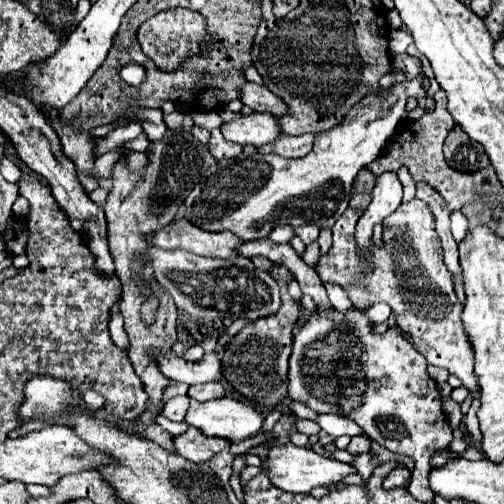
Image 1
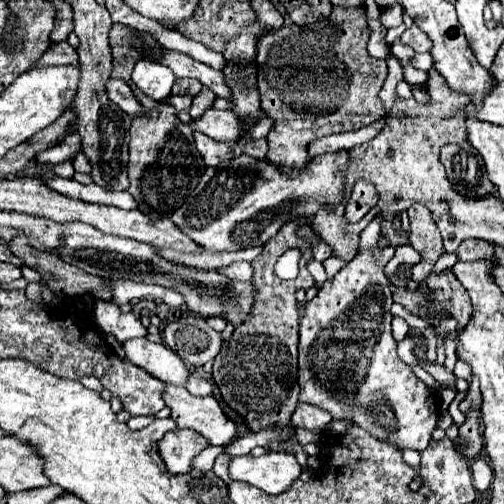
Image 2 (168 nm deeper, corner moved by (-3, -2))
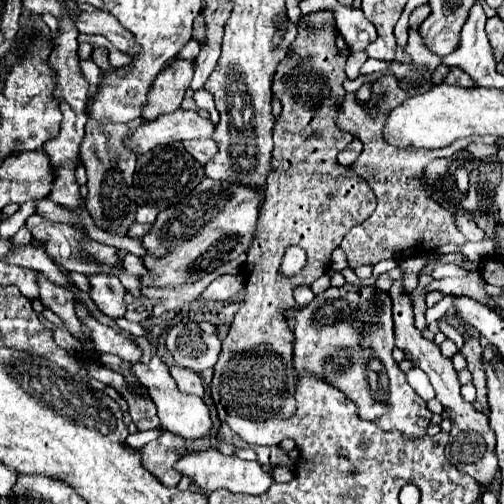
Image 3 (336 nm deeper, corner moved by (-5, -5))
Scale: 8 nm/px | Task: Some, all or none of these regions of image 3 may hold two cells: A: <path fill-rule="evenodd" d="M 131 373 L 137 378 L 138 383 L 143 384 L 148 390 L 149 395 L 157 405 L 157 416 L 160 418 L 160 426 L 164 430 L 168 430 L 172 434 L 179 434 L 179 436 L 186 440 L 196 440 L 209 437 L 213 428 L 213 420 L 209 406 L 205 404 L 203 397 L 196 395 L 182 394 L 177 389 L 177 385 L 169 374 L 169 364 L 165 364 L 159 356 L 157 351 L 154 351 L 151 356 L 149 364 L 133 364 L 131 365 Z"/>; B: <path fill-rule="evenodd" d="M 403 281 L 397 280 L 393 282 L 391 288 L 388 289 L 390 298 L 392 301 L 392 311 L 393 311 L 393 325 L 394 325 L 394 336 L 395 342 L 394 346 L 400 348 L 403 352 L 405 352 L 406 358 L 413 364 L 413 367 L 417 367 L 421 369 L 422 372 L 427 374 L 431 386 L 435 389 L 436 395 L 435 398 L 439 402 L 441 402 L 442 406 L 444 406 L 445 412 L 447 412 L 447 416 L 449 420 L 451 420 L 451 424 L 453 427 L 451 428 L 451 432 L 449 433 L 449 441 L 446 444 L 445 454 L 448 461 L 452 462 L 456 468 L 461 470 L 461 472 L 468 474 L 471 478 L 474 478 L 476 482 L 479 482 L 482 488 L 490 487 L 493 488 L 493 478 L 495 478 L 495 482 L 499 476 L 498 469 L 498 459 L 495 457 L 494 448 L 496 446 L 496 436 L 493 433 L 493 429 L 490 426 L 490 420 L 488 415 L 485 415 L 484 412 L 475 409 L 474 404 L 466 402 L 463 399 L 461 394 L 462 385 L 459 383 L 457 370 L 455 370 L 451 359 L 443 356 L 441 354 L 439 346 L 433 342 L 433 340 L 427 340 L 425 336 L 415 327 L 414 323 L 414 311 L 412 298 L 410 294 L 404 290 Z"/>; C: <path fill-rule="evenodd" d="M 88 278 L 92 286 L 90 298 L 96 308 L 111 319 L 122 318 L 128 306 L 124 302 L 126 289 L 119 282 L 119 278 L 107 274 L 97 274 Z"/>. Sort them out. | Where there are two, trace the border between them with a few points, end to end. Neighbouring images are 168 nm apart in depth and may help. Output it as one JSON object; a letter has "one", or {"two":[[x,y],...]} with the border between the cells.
{"A":"one","B":"one","C":"one"}

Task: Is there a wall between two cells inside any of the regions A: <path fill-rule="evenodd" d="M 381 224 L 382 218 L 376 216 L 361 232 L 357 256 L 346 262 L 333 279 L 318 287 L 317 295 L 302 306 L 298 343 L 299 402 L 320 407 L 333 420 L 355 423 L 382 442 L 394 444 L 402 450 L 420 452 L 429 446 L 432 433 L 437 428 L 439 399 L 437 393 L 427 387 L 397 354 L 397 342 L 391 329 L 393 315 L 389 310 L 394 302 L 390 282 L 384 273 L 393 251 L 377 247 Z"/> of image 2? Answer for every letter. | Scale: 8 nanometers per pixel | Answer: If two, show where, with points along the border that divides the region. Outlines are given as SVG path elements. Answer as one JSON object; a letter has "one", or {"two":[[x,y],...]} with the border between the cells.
{"A":"one"}

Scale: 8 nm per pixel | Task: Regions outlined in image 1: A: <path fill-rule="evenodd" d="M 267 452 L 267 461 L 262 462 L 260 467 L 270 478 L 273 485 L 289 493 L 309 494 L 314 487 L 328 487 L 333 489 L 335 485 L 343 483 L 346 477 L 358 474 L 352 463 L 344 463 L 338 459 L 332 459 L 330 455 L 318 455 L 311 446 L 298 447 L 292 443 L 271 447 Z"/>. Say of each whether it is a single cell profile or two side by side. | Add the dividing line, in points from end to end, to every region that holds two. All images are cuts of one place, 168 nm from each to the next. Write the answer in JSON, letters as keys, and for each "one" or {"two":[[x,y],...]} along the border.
{"A":"one"}

